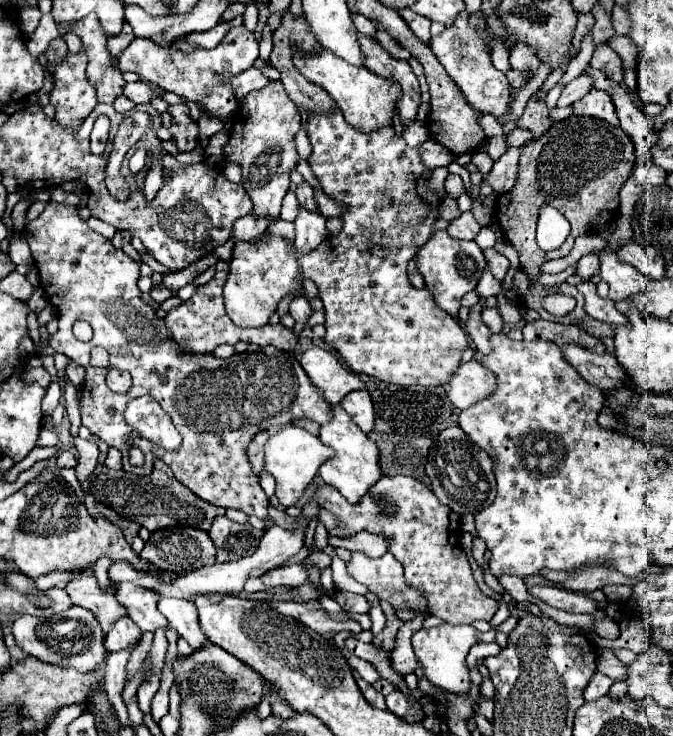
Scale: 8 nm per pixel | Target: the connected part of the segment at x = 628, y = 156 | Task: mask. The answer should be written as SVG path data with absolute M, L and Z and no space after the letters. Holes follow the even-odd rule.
M572 115L564 121L554 123L548 133L544 133L540 139L532 141L528 145L528 149L524 149L524 153L520 155L516 185L508 193L498 197L496 219L498 219L498 225L504 233L504 237L520 253L520 267L522 267L522 273L526 273L526 277L528 277L530 291L524 297L520 297L520 303L538 311L538 315L542 319L548 321L548 313L542 309L542 297L548 291L564 291L566 295L572 295L578 301L578 305L570 315L558 317L556 321L560 321L564 325L568 325L568 323L578 325L596 339L614 335L612 325L608 325L604 321L596 321L584 313L584 297L580 297L576 287L572 287L568 283L548 287L538 281L538 275L542 273L540 267L546 261L566 257L570 253L576 237L594 233L600 229L600 225L616 219L616 209L620 205L618 191L630 177L630 173L634 169L634 161L636 161L634 145L620 127L614 127L602 119L578 117L578 115ZM542 205L556 207L572 225L572 231L560 249L542 251L536 243L536 221L538 221L538 211Z

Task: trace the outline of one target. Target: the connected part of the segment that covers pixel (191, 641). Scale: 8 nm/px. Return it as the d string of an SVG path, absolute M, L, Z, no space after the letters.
M162 597L158 603L158 609L168 619L168 623L178 631L178 635L188 641L188 645L194 651L198 651L202 645L210 643L208 637L204 637L204 633L200 629L194 601Z

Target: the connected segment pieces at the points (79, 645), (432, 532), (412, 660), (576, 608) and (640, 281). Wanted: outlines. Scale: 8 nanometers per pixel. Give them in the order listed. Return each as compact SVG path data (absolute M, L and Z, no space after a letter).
M70 607L68 611L64 615L52 617L52 619L20 615L18 621L14 621L14 625L12 625L16 643L24 649L24 653L28 653L44 663L50 663L50 665L72 667L80 673L90 673L90 671L100 669L100 665L106 661L104 631L100 629L100 623L96 621L94 613L88 609Z
M404 475L382 477L358 505L350 505L334 487L318 479L314 497L344 523L344 527L332 529L332 535L350 535L356 531L390 535L390 553L404 565L406 583L422 589L432 615L452 625L470 625L478 619L490 621L496 613L498 603L478 589L466 553L458 549L460 515L442 505L426 483Z
M416 613L416 619L404 623L396 635L396 645L390 653L390 667L402 677L408 673L414 673L418 667L410 639L412 639L412 633L416 633L422 627L422 621L424 621L422 613Z
M528 587L528 591L544 603L568 613L594 613L598 609L598 603L586 593L570 593L556 587Z
M602 251L596 253L600 255L600 263L602 263L600 275L610 285L608 297L612 301L630 299L636 293L642 293L642 289L646 289L648 279L642 273L636 273L634 267L620 263L616 253L602 253Z

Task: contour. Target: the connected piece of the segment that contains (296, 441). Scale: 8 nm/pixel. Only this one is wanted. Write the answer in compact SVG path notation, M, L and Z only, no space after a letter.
M286 425L280 433L272 435L266 443L266 465L264 469L270 471L276 479L276 495L284 507L292 507L298 503L306 487L312 483L312 479L318 475L318 469L324 461L330 461L334 457L332 447L324 445L318 437L308 433L306 429L300 429L294 425Z

